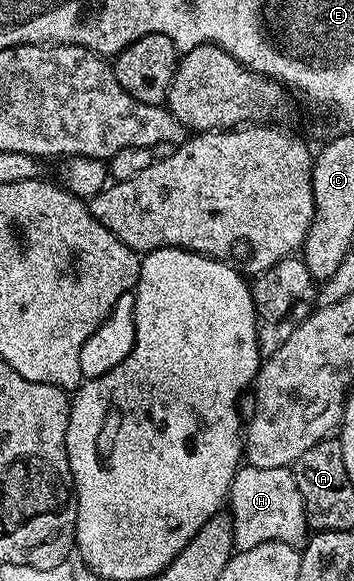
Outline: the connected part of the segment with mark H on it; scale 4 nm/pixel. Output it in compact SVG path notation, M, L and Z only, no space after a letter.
M238 467L229 486L227 511L233 520L233 545L237 551L246 551L260 543L286 543L301 549L307 542L303 497L289 467Z

